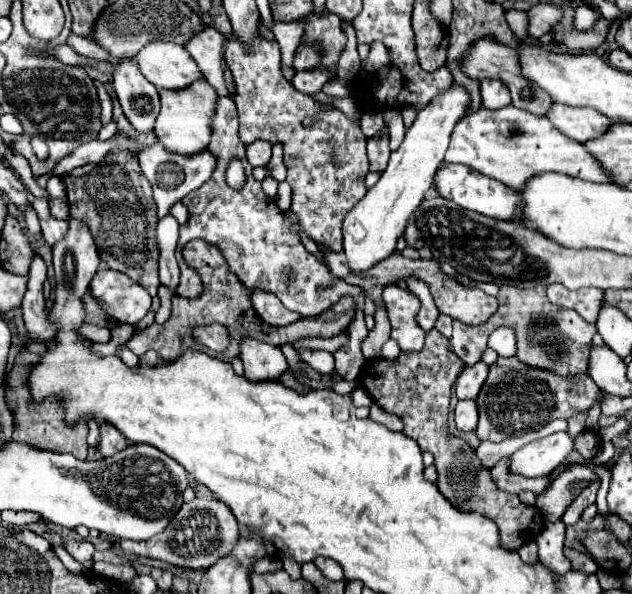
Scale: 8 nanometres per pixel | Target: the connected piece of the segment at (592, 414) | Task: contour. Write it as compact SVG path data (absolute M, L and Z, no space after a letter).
M595 403L595 405L589 409L589 413L587 413L587 429L589 429L589 431L593 431L593 433L599 431L599 417L601 417L601 411L599 411L599 405Z

